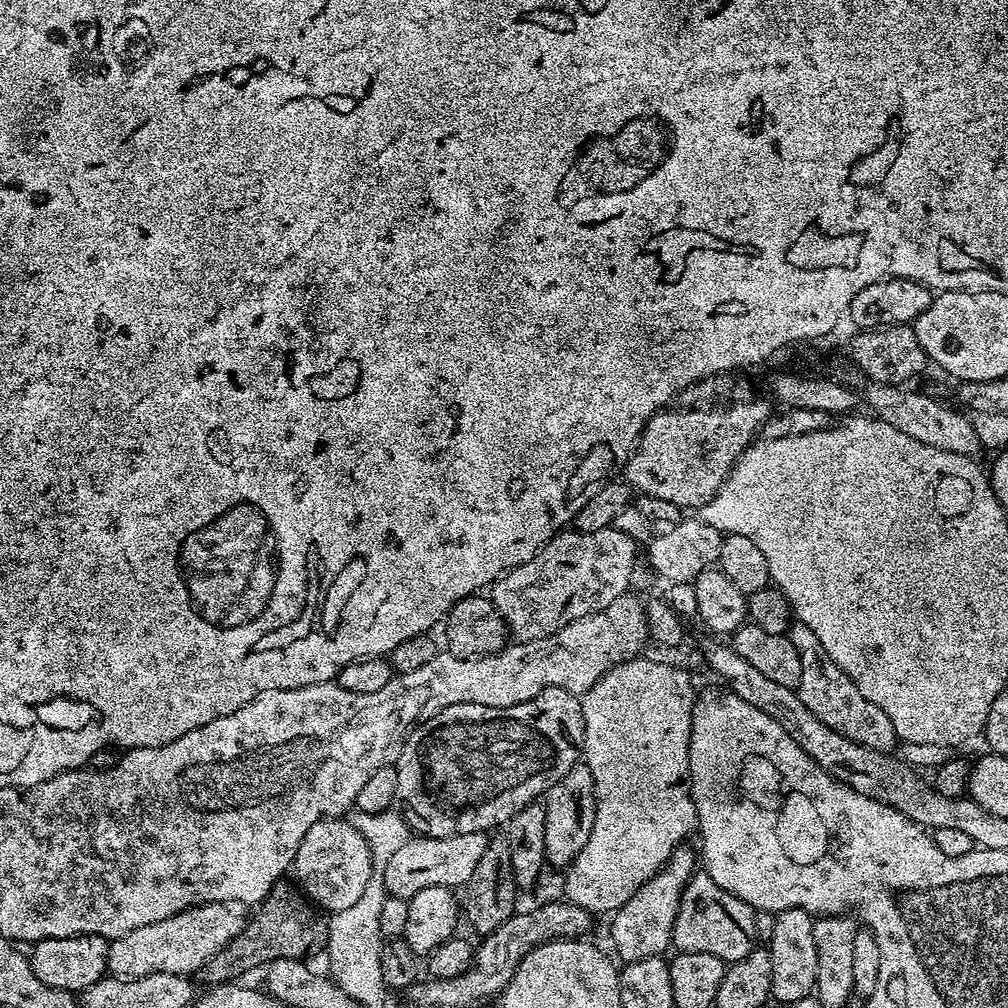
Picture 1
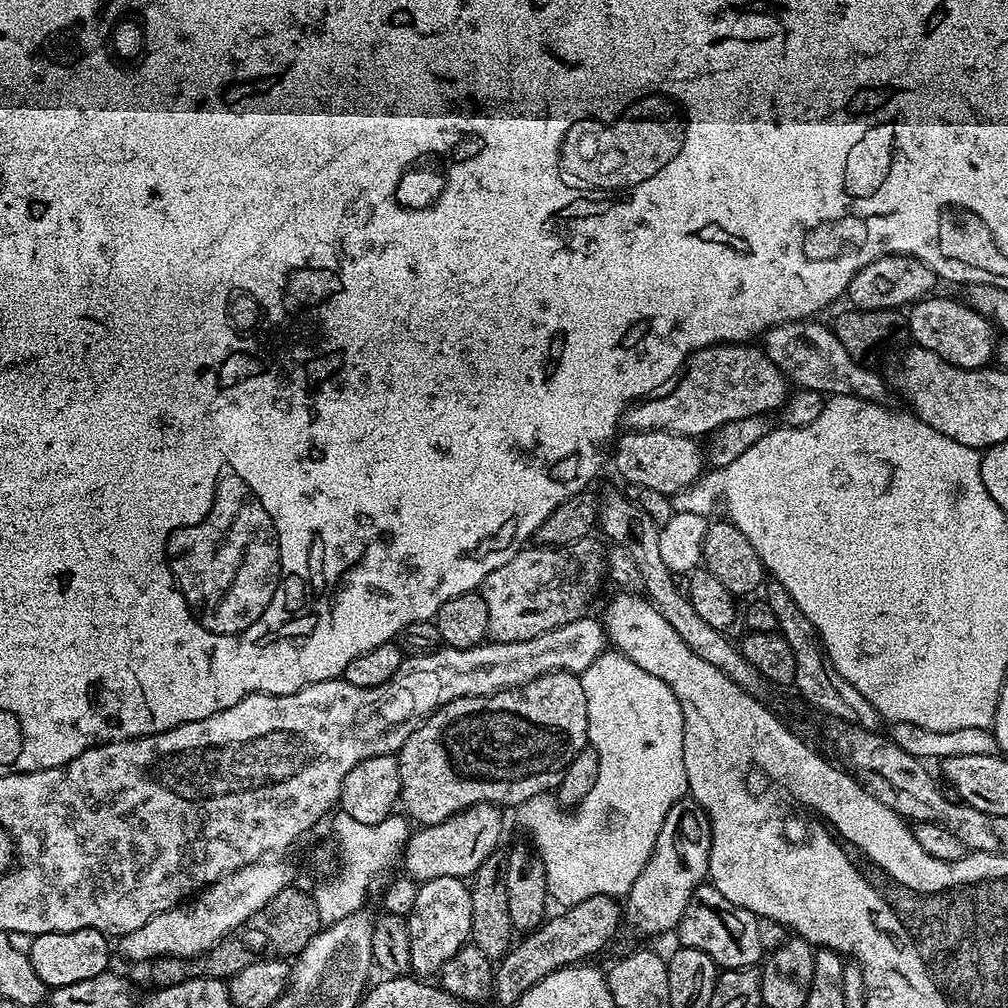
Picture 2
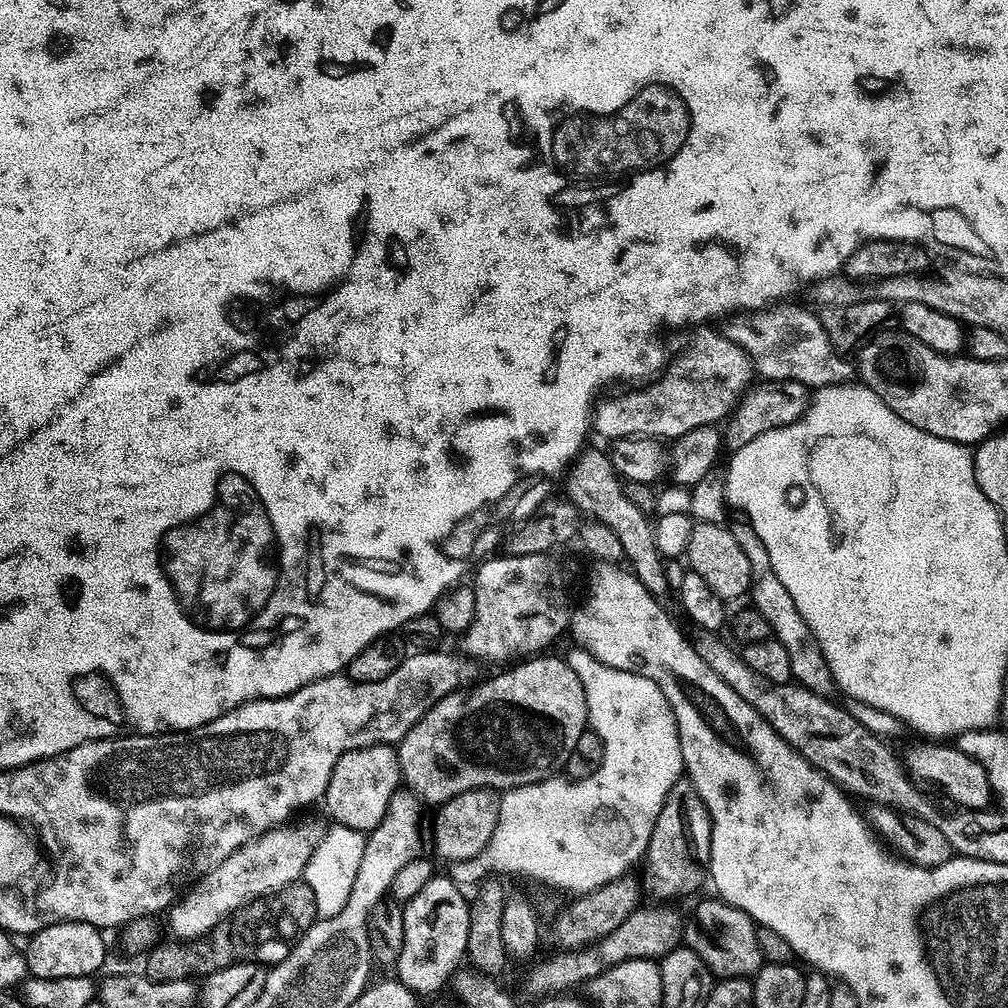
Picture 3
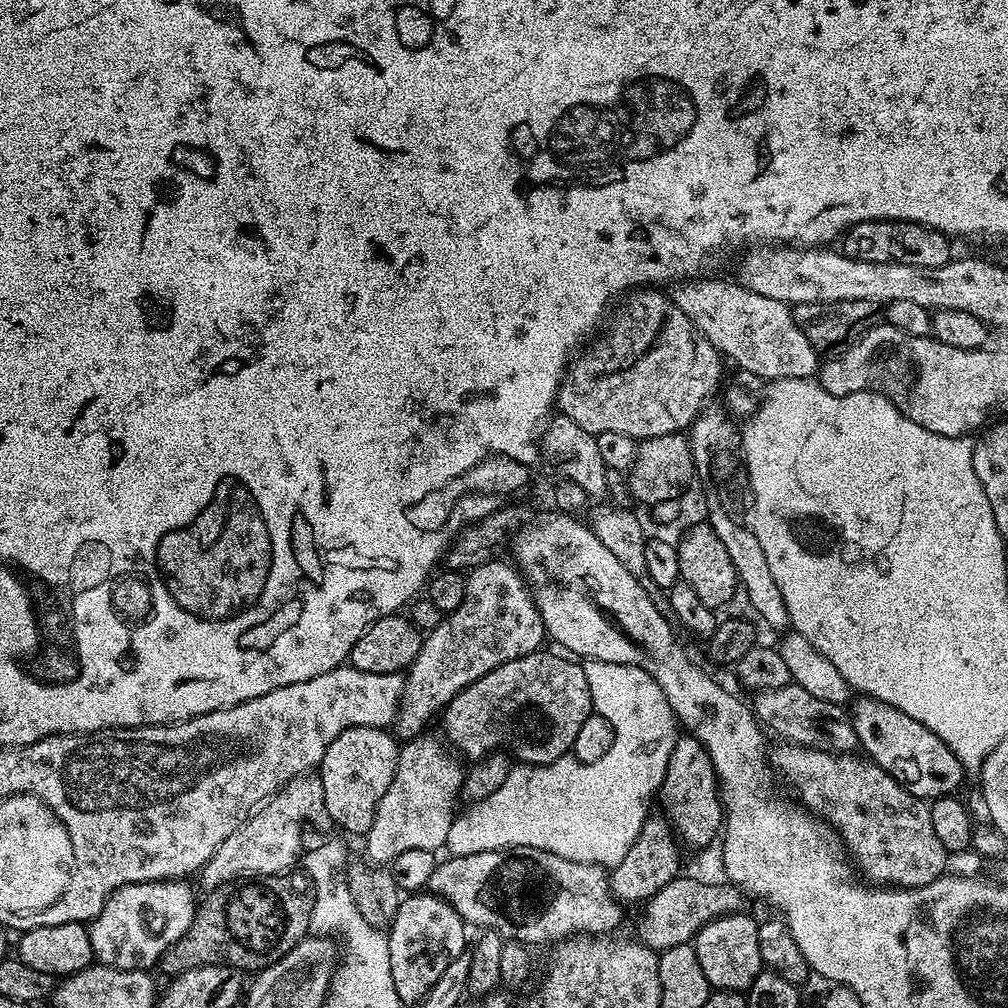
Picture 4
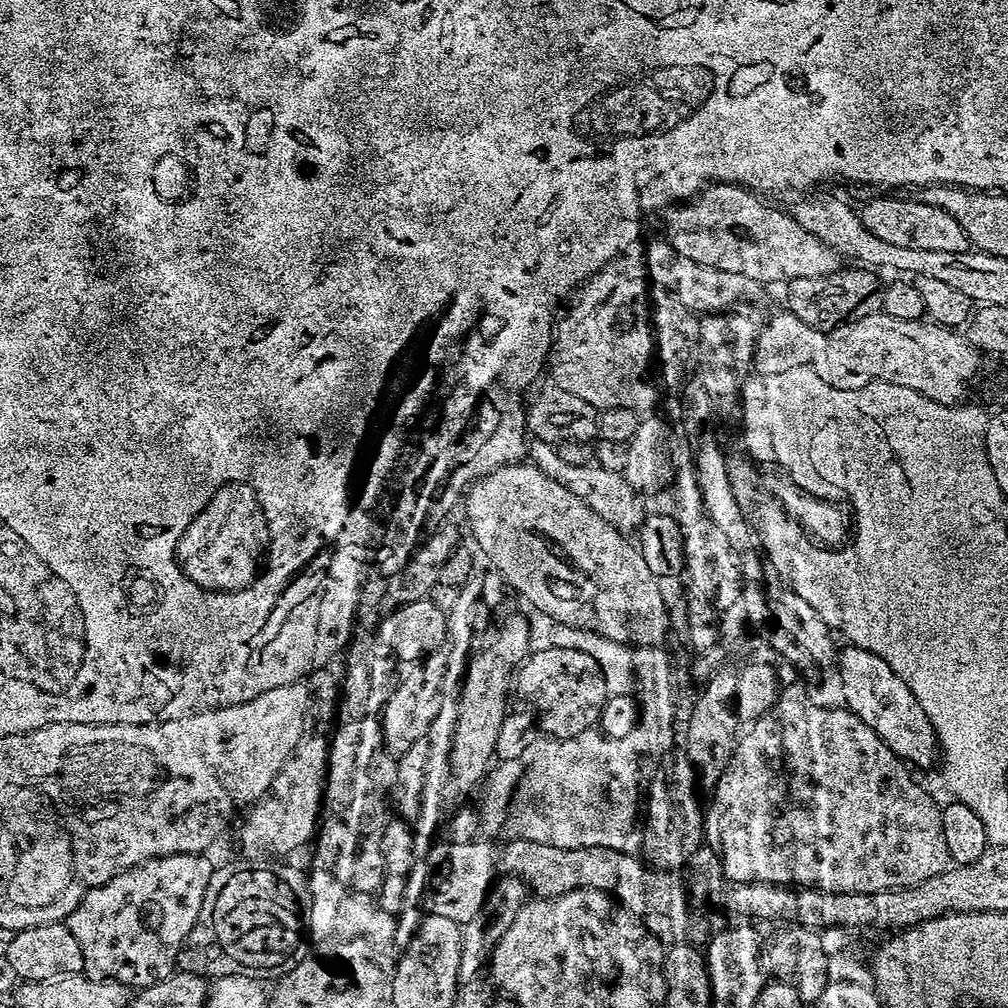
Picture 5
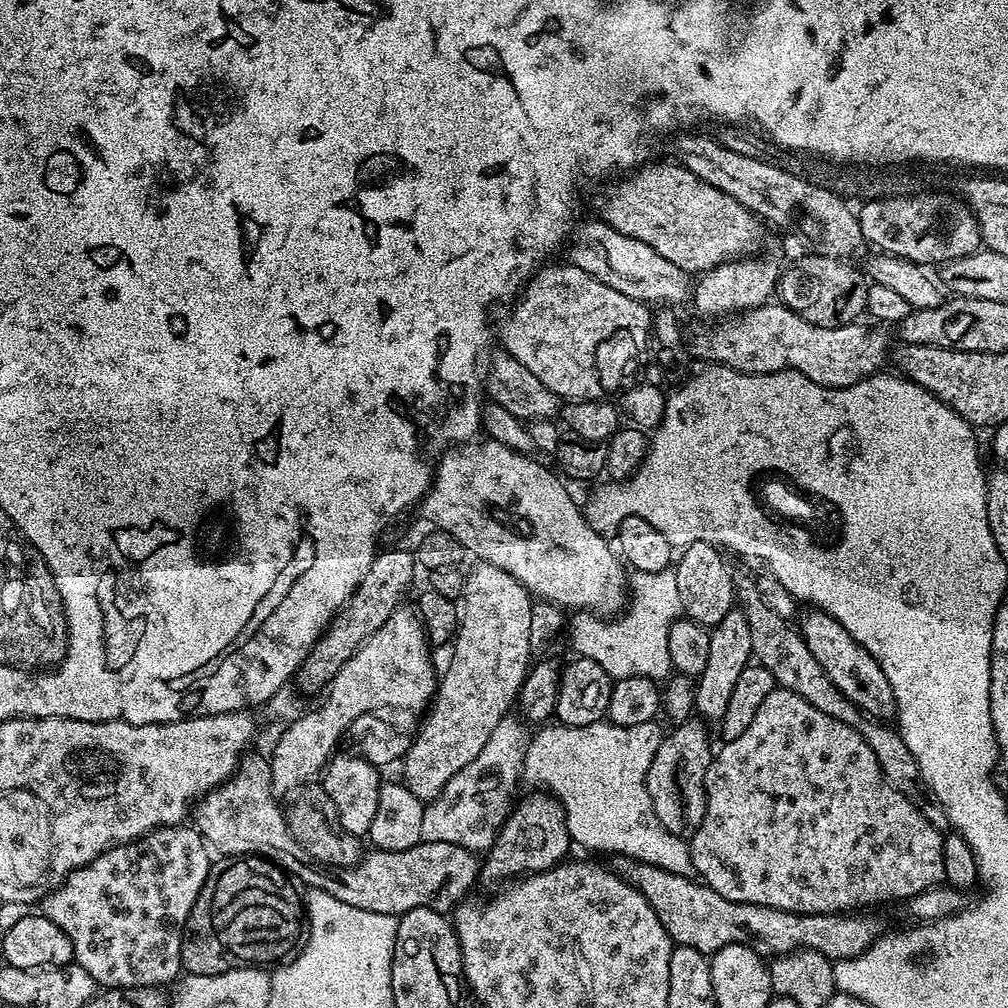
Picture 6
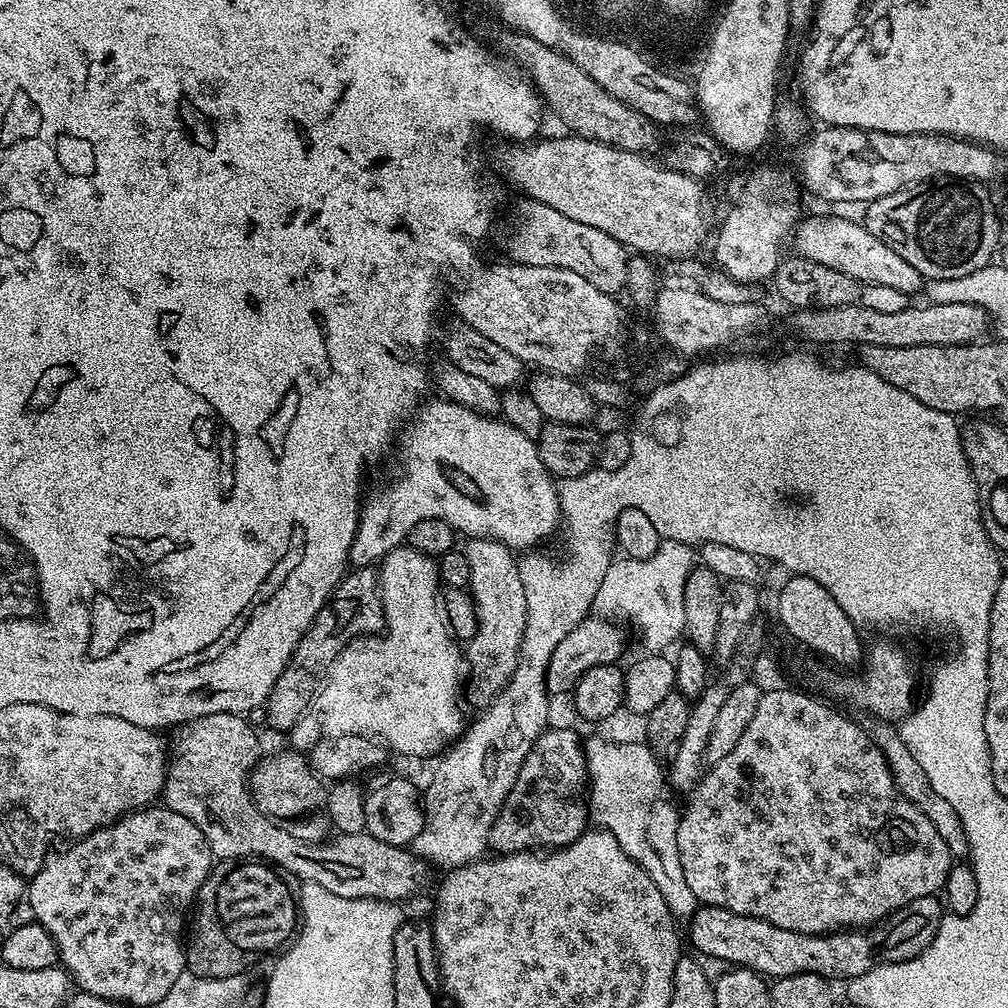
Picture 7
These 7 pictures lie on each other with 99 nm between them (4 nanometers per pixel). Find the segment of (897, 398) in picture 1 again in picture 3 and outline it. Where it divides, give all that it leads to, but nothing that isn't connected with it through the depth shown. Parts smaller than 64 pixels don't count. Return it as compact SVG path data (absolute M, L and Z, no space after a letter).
M776 302L771 306L760 306L755 310L740 310L727 317L728 325L723 326L722 332L730 342L734 342L749 356L752 367L760 372L765 381L793 380L805 385L809 390L825 388L827 384L842 384L851 381L854 376L854 364L837 352L826 330L822 326L821 317L800 304Z

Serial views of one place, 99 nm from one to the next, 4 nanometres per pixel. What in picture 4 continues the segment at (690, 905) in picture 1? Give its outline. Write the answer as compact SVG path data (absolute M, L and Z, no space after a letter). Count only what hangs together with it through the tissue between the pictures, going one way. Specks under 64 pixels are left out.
M738 911L731 916L719 916L694 937L694 947L698 954L698 963L702 965L702 974L706 974L713 989L722 992L744 992L764 968L764 959L758 946L760 924L744 915L743 911Z

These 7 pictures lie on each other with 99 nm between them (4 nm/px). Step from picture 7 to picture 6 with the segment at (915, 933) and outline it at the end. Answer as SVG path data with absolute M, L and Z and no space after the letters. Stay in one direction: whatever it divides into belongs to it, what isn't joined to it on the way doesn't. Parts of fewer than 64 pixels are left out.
M613 855L611 860L612 871L633 884L646 898L646 902L650 902L654 914L658 914L658 922L662 922L673 945L690 946L705 954L717 952L731 944L741 944L765 958L806 951L817 952L835 962L862 954L885 931L883 922L876 916L798 914L774 910L770 906L730 902L722 898L722 894L710 890L707 884L695 879L687 880L687 875L667 872L665 868L632 860L629 856Z

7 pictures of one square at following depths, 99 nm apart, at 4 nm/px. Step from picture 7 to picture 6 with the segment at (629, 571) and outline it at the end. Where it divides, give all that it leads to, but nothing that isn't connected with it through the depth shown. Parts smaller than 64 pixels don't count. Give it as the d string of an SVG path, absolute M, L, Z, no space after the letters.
M667 570L658 573L644 573L633 571L632 576L632 605L628 608L625 616L620 616L617 620L612 618L601 618L588 610L580 610L576 616L567 621L567 631L572 631L572 648L577 657L585 660L598 662L602 670L606 670L608 675L621 680L627 676L648 676L657 682L664 682L669 679L673 671L670 662L670 628L675 620L681 619L682 609L678 598L678 586L676 585L675 571Z

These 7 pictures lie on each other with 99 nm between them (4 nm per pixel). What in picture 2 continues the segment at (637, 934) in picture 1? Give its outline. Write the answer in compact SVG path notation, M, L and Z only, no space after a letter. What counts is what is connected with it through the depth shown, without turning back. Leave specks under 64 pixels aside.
M685 798L670 806L670 814L666 814L666 822L662 822L662 830L658 830L658 842L654 842L652 856L642 866L642 874L634 878L634 886L628 891L622 904L622 920L636 932L644 936L656 936L659 932L668 932L677 927L686 910L686 902L690 902L690 894L709 879L708 863L710 862L710 846L712 845L712 827L708 821L708 812L697 800Z

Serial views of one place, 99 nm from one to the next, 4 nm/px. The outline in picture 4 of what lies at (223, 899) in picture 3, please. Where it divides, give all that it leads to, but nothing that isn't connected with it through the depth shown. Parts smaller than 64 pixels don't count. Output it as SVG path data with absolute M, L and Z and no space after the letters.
M316 774L295 776L271 800L257 808L237 832L230 834L230 838L226 838L226 842L222 842L222 846L218 846L212 859L200 869L198 879L200 879L201 886L204 887L204 890L211 890L227 885L229 882L239 881L241 878L263 878L287 873L289 871L287 868L292 868L295 864L297 867L298 861L305 851L304 831L307 828L313 828L316 832L333 831L334 828L330 814L326 810L322 782L319 775Z

